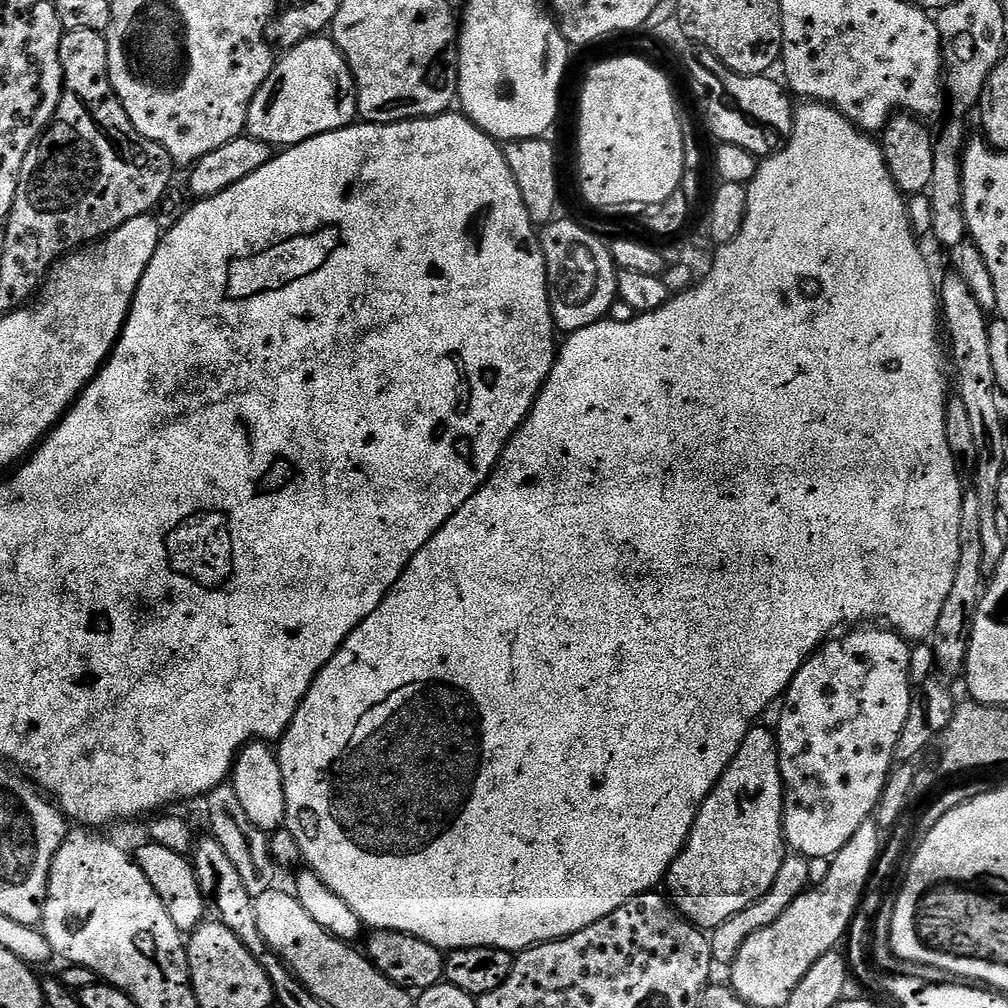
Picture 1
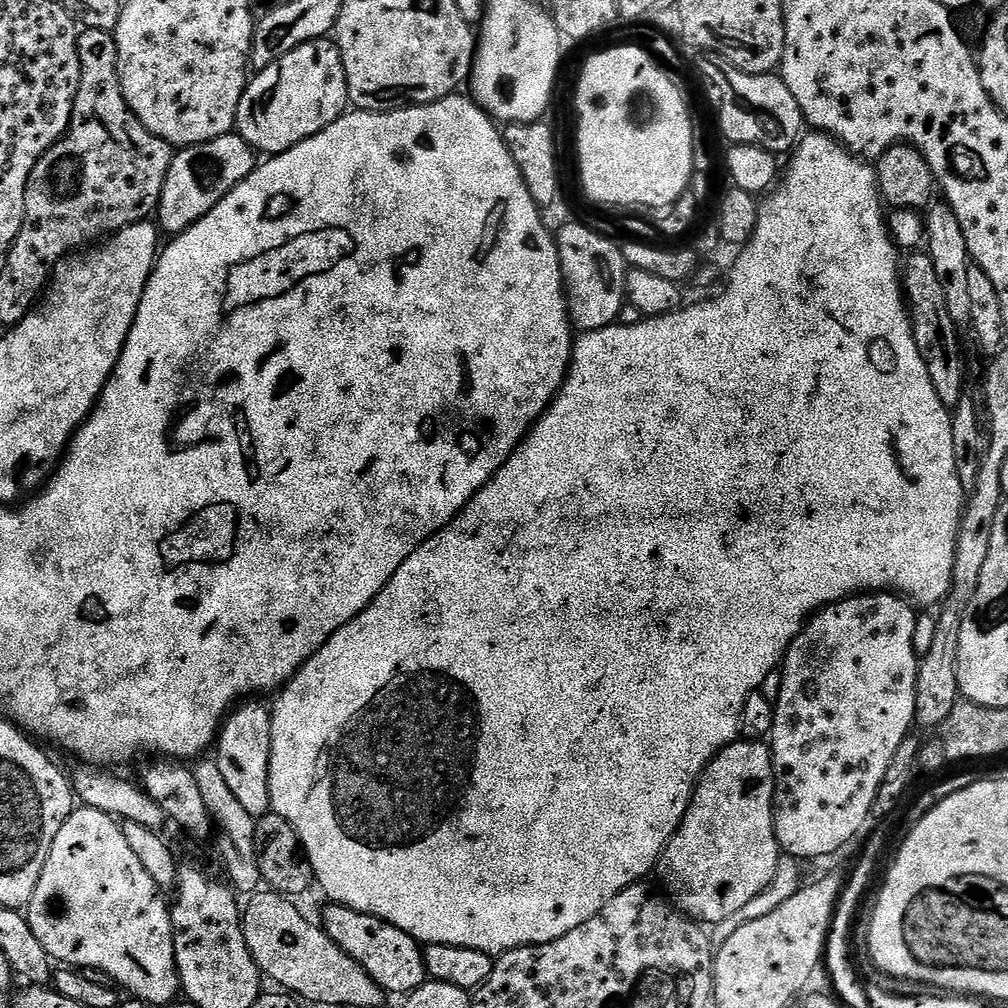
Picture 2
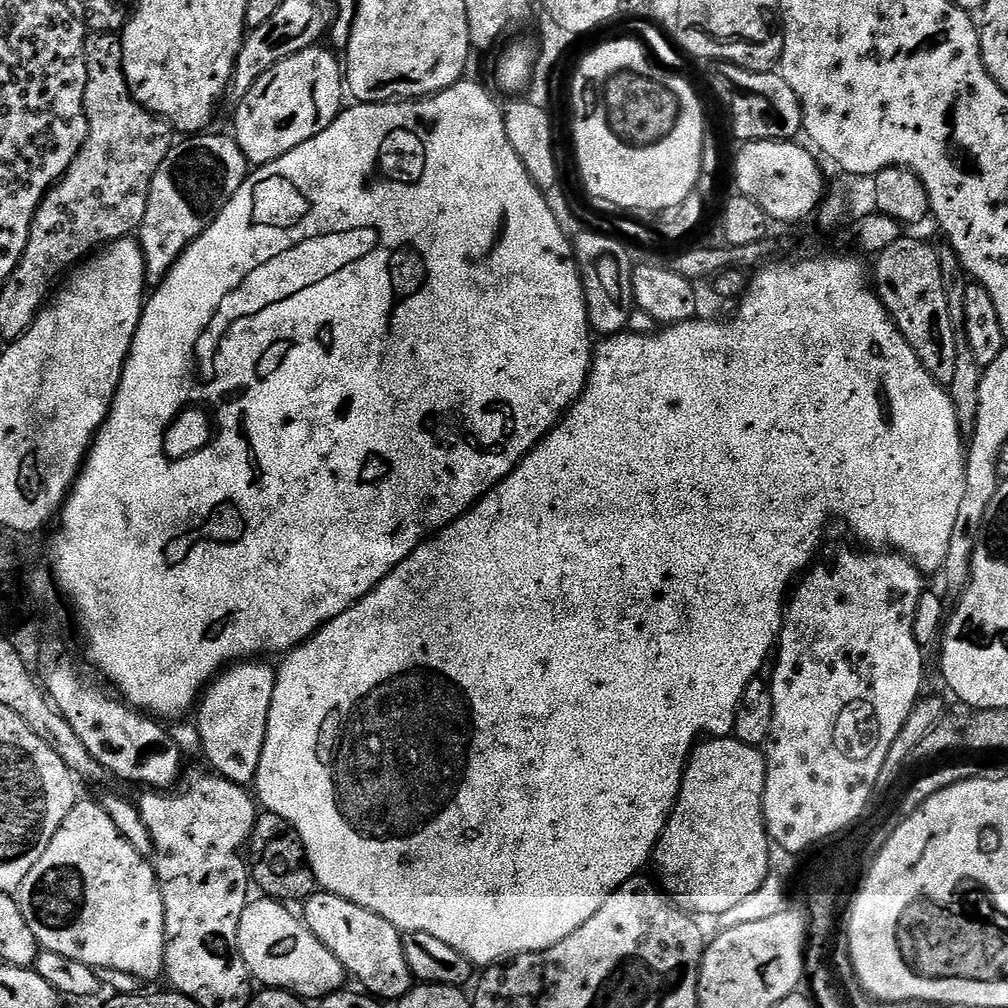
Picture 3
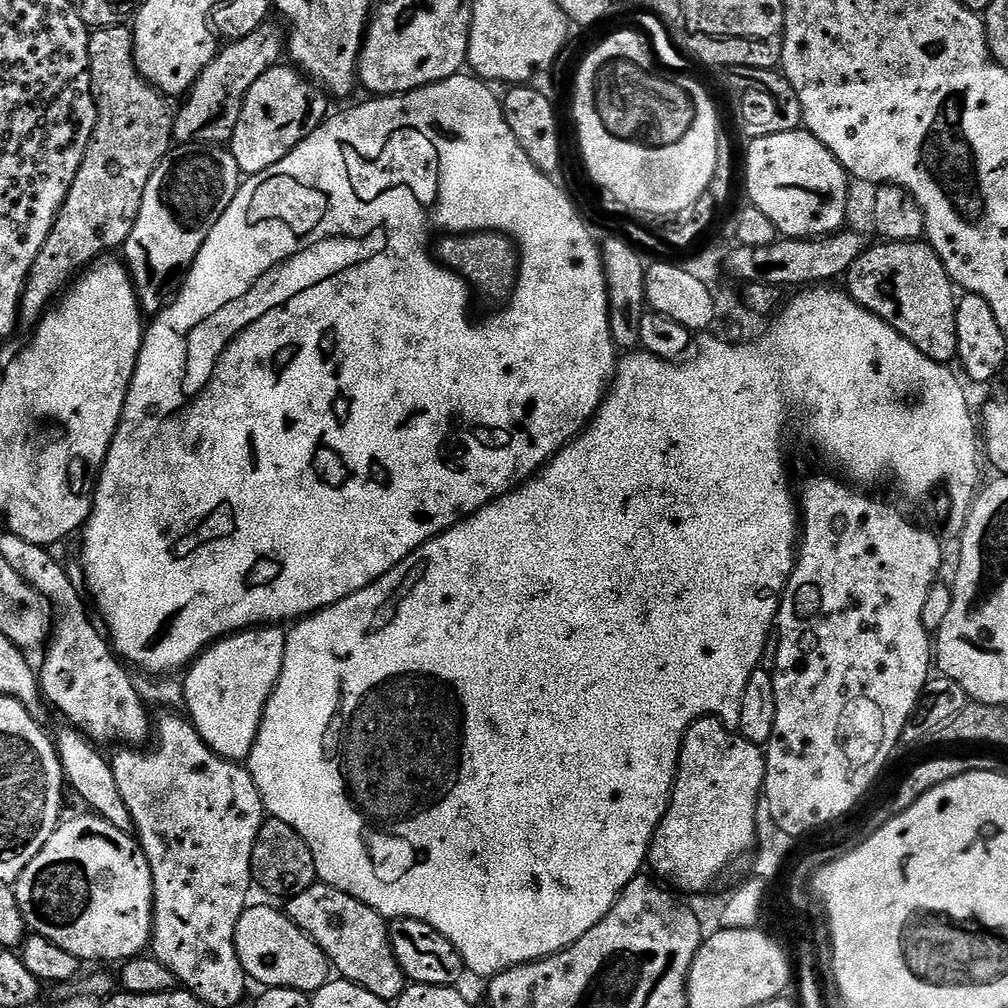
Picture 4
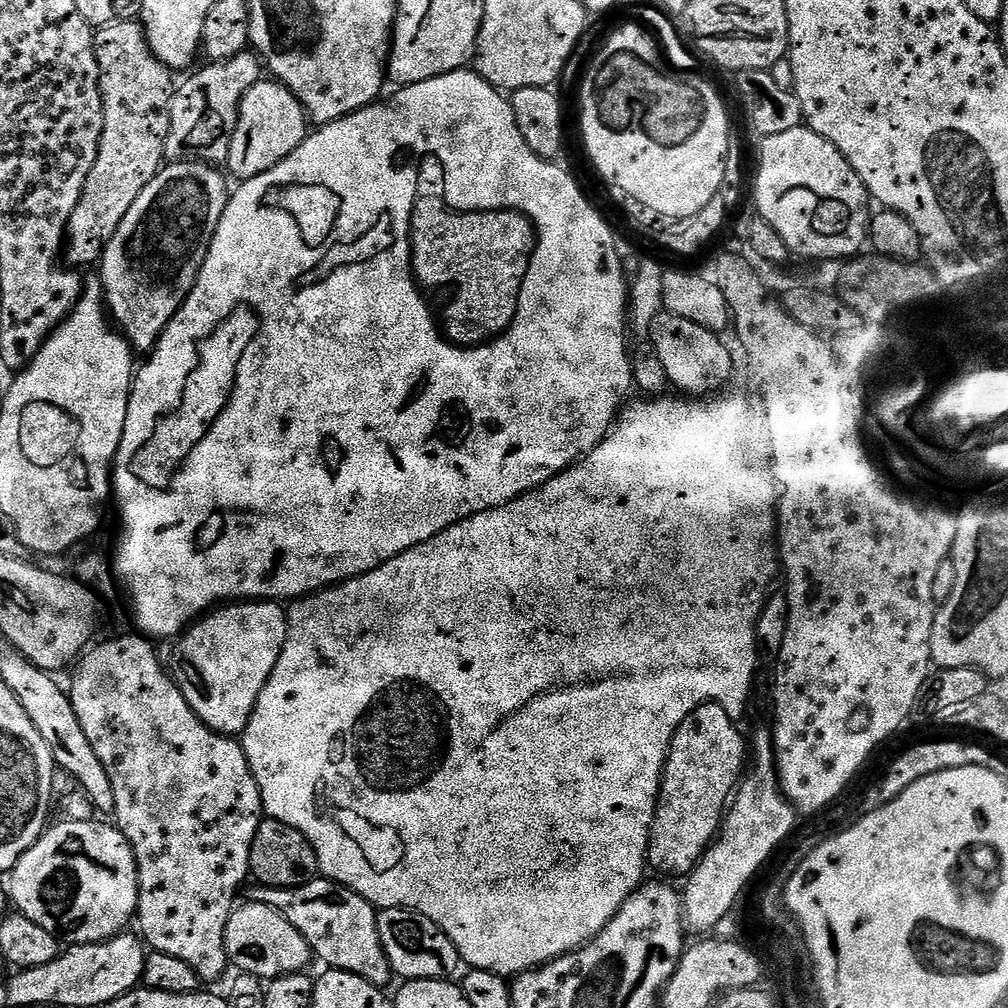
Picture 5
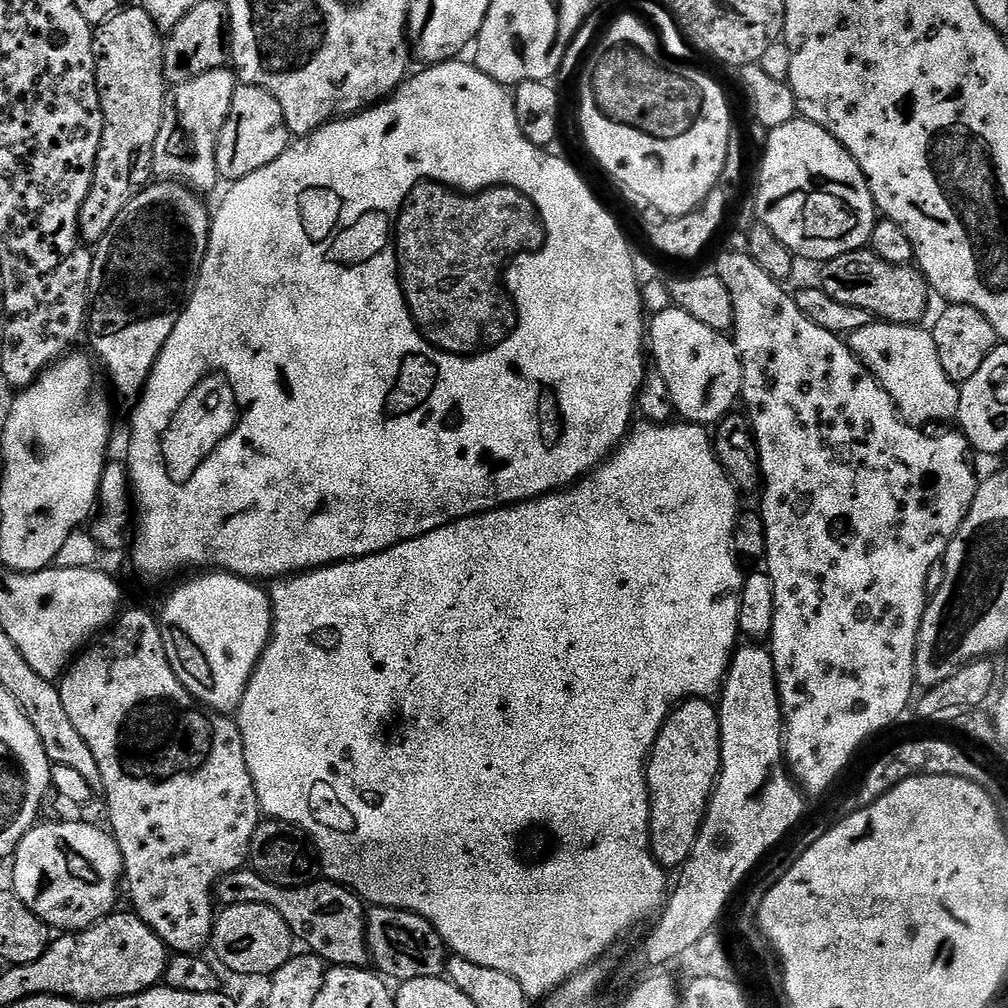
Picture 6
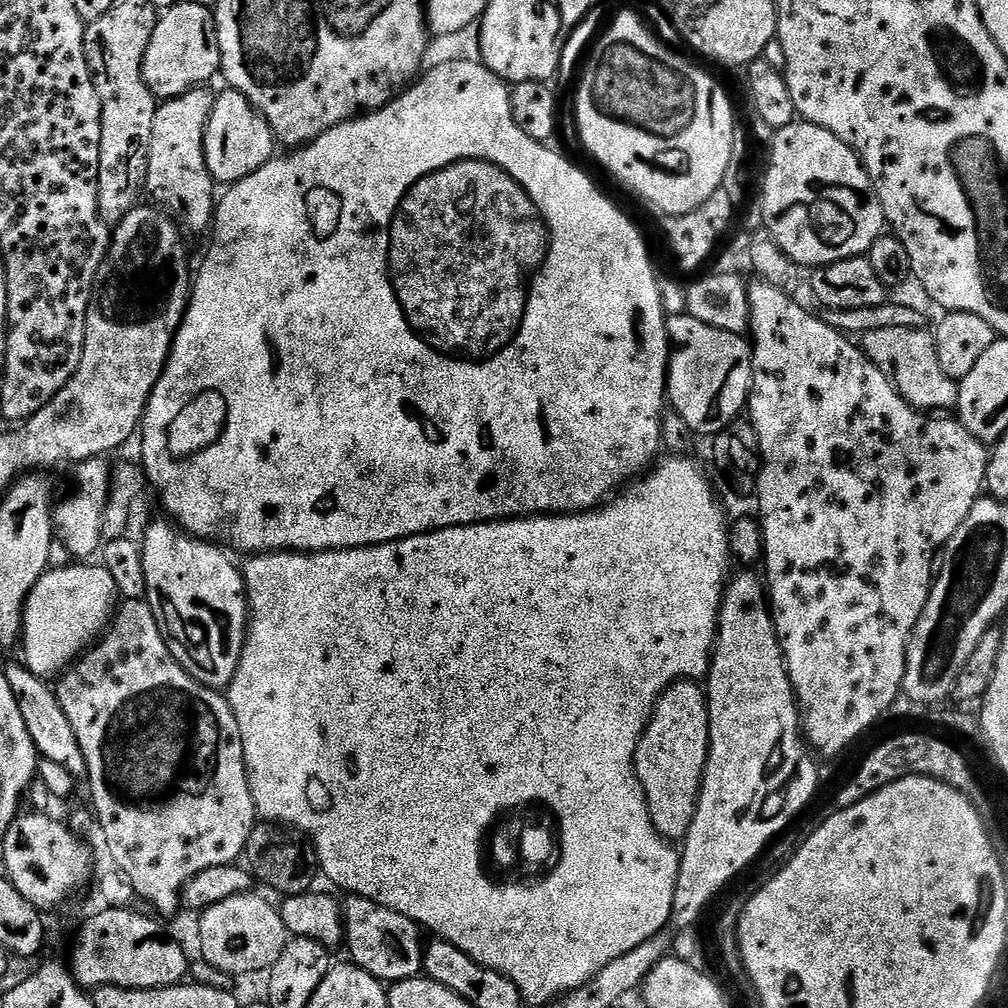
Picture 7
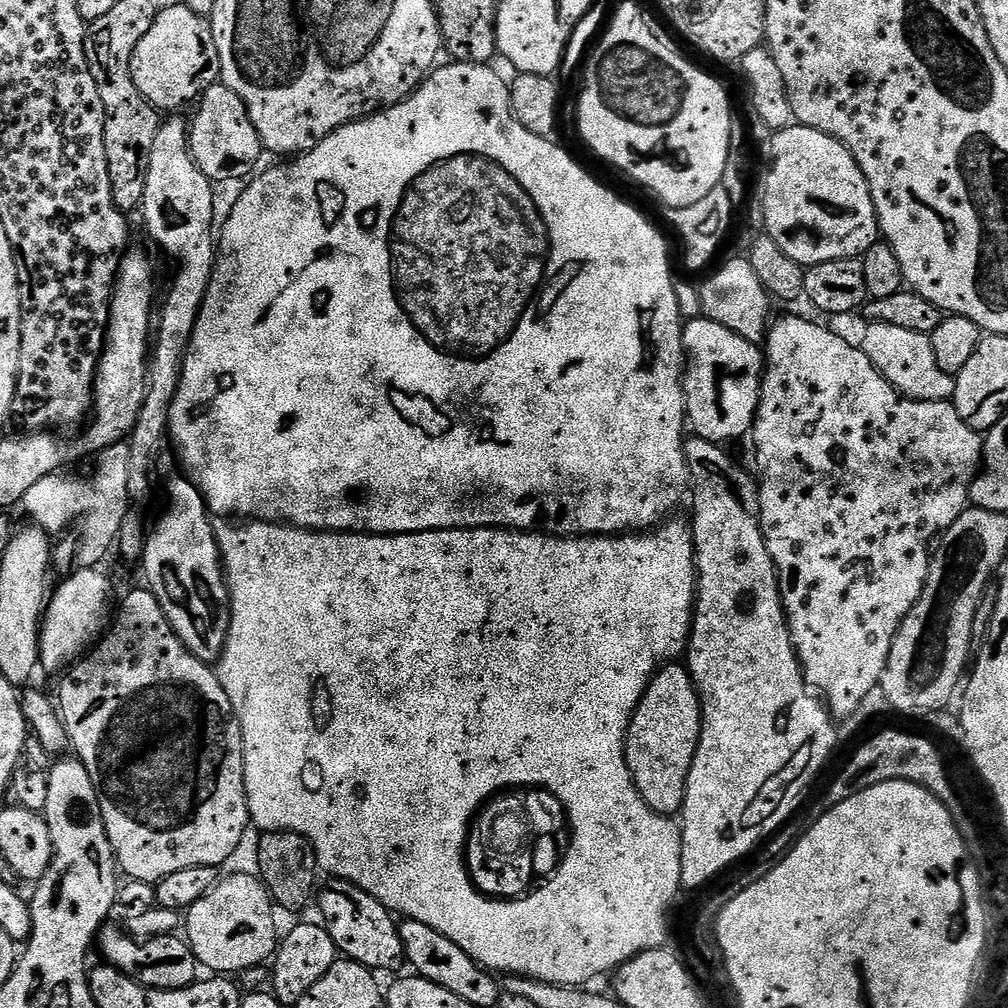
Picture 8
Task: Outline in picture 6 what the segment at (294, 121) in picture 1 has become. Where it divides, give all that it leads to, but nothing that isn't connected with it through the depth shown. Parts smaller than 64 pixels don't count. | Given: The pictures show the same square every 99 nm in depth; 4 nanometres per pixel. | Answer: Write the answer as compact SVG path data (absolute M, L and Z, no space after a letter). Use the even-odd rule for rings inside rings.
M240 84L216 147L216 161L221 177L228 182L246 178L262 170L262 166L274 162L274 158L287 150L289 143L290 133L284 125L284 115L282 106L278 106L278 98L258 86Z

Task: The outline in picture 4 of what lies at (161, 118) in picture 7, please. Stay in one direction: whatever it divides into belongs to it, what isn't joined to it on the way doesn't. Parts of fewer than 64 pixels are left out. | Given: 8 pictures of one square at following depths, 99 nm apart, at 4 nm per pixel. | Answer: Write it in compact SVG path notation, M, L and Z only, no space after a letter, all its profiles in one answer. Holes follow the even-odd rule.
M275 22L263 24L246 38L225 43L217 51L210 66L202 70L196 85L187 93L183 101L185 104L175 113L175 139L184 146L227 145L238 126L238 118L242 114L242 106L250 86L254 86L254 82L258 82L258 78L262 78L266 70L277 67L285 52L286 32Z

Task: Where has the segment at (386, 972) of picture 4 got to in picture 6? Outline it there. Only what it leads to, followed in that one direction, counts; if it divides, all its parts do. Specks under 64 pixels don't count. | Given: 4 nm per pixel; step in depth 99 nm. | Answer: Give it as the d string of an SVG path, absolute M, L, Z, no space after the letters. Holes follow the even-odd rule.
M245 866L226 874L216 884L214 900L217 905L225 904L228 908L252 908L257 904L260 908L273 908L275 915L281 916L286 926L292 931L297 941L305 944L307 951L313 956L338 968L368 968L370 953L368 950L368 933L366 931L366 908L355 892L344 888L341 884L333 884L327 879L320 878L301 888L283 888L274 886L274 882L266 882L262 874L252 871Z

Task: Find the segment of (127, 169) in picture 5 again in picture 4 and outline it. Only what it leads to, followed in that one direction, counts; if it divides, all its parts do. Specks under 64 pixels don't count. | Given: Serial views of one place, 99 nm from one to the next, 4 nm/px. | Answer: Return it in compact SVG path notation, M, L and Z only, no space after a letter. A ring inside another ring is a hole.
M126 26L115 28L98 28L89 35L90 74L92 75L92 93L96 103L96 125L90 146L86 150L86 158L82 158L82 166L74 178L74 186L70 186L70 194L66 194L66 202L56 215L54 226L46 238L42 250L38 250L38 258L34 258L34 266L30 266L30 274L26 278L24 293L20 299L21 329L35 329L41 316L48 311L50 305L65 291L66 285L81 270L89 267L92 261L113 250L123 249L130 230L138 218L138 210L142 206L142 194L146 194L146 182L150 182L150 174L166 158L174 147L174 129L176 117L171 108L169 97L159 92L140 73L134 58L134 38L132 28Z

